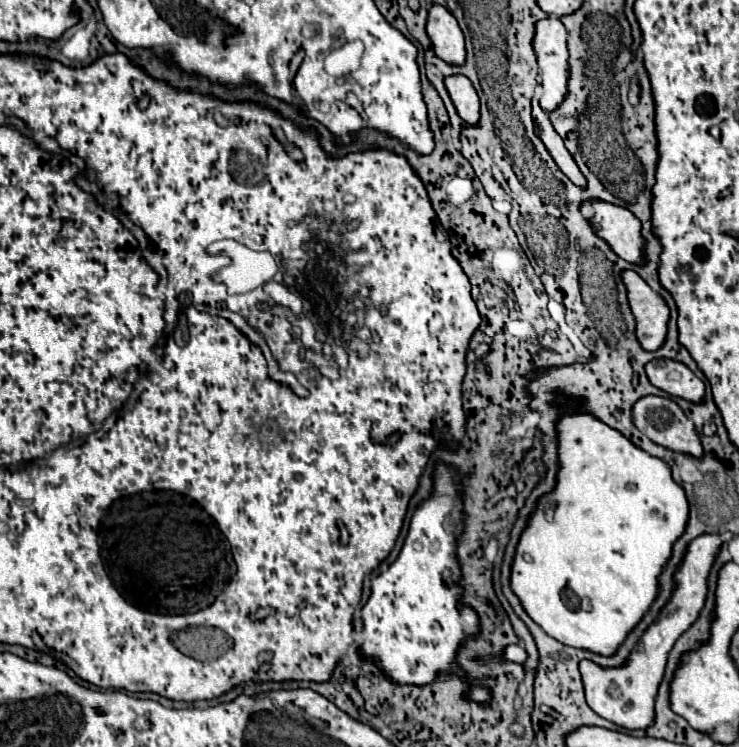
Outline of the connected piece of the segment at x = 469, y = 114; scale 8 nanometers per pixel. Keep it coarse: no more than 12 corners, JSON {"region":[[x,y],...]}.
{"region":[[466,76],[446,88],[464,122],[480,124],[480,98]]}

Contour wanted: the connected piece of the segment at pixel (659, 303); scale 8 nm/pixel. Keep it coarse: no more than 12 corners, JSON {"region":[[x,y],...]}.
{"region":[[634,270],[622,272],[642,348],[666,342],[670,308]]}

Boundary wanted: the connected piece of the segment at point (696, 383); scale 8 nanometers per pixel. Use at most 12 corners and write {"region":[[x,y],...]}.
{"region":[[658,358],[646,364],[656,388],[694,404],[704,382],[682,362]]}

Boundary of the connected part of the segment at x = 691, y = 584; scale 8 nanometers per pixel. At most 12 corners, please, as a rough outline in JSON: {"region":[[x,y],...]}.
{"region":[[720,534],[690,542],[676,590],[624,668],[582,660],[586,702],[628,730],[654,724],[668,652],[698,620]]}

